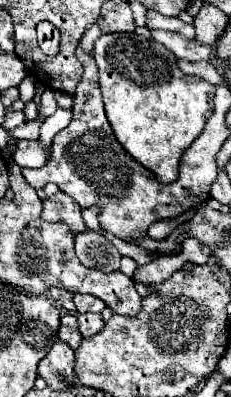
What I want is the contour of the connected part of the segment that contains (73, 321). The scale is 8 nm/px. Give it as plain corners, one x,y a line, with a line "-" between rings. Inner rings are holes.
63,314
63,316
61,316
59,338
61,338
63,342
67,342
73,350
79,348
81,336
79,336
79,322
77,322
77,316
73,316
73,314
-
71,338
73,338
73,340
71,340

